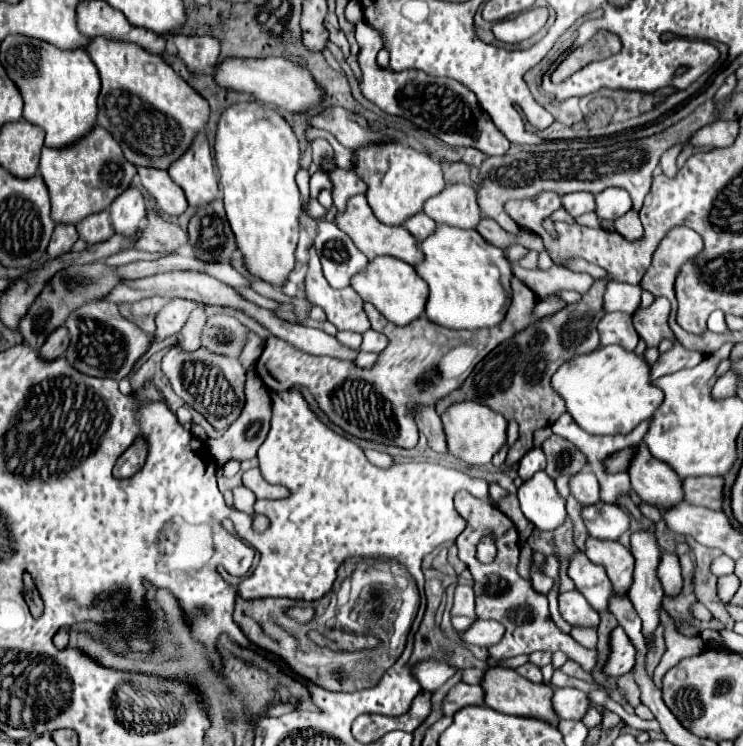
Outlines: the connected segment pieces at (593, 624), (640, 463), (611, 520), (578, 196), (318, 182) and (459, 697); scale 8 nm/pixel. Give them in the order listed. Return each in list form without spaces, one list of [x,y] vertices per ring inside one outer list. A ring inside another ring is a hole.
[[[563,592],[559,594],[559,614],[565,622],[577,628],[597,628],[599,614],[587,604],[581,592]]]
[[[641,442],[635,448],[635,456],[631,460],[631,468],[627,468],[627,474],[631,476],[631,486],[639,494],[639,498],[651,506],[669,506],[675,502],[683,500],[683,488],[681,488],[681,478],[661,460],[655,460],[647,446]]]
[[[597,502],[597,504],[585,506],[581,510],[581,516],[589,536],[595,536],[595,538],[617,540],[625,530],[629,530],[629,516],[615,504]]]
[[[573,192],[573,194],[565,194],[561,198],[563,208],[573,216],[581,216],[585,212],[593,212],[595,210],[595,196],[591,192]]]
[[[317,170],[315,174],[311,174],[311,182],[309,182],[309,186],[311,186],[311,198],[317,198],[319,196],[319,192],[321,190],[331,190],[331,182],[329,182],[329,176],[327,176],[327,172],[323,172],[323,170]]]
[[[459,682],[447,692],[441,704],[441,710],[443,710],[443,716],[453,716],[457,710],[471,704],[483,704],[483,688]]]

